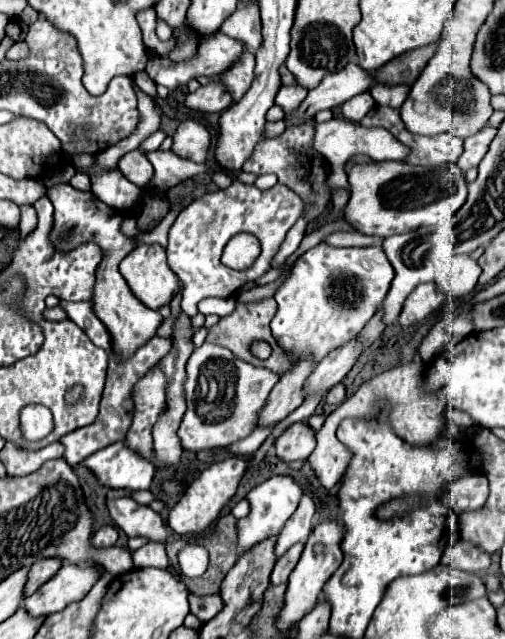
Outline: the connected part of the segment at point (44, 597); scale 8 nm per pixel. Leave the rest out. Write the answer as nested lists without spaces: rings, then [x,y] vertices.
[[[64,563],[64,567],[50,581],[46,581],[24,601],[24,609],[32,617],[48,617],[56,611],[62,611],[68,603],[84,599],[98,577],[100,575],[94,567]]]

